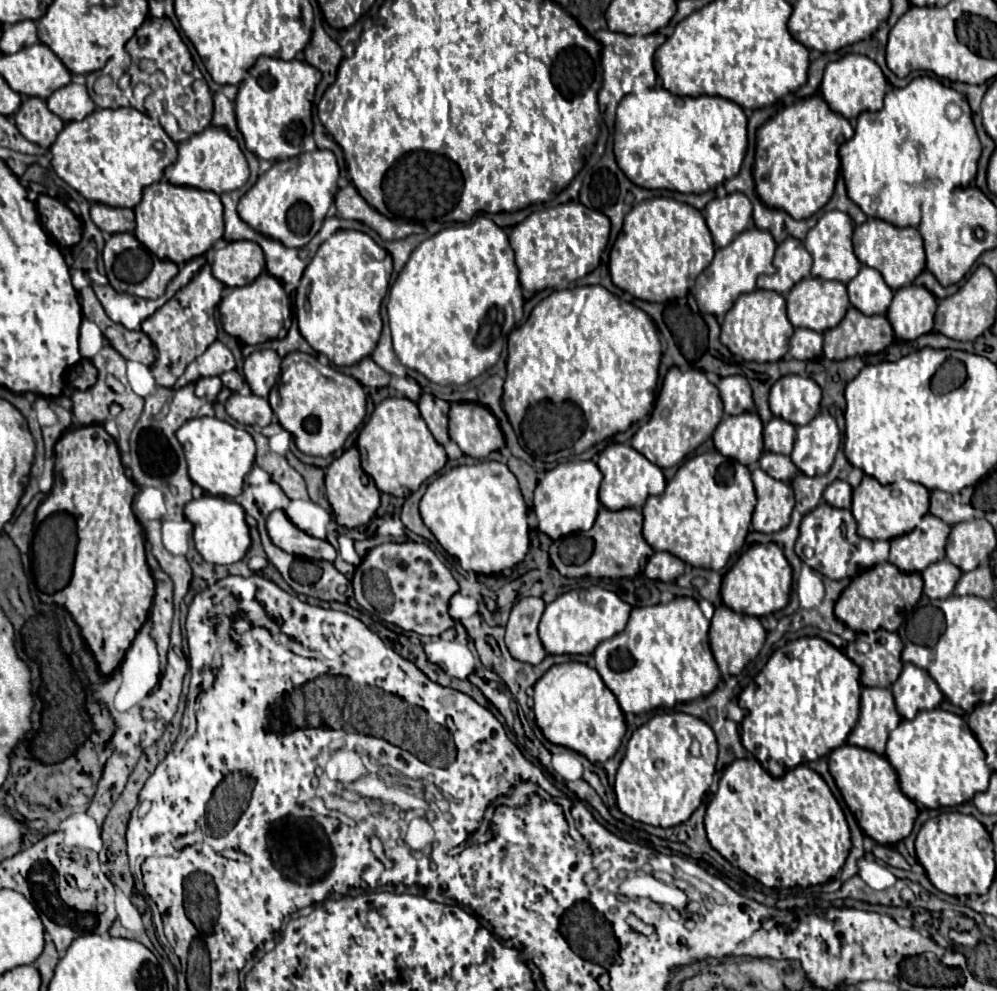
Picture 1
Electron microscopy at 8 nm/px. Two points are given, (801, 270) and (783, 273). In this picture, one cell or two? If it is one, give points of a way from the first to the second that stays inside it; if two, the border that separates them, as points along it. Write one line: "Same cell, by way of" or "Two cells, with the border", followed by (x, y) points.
Same cell, by way of (784, 269)

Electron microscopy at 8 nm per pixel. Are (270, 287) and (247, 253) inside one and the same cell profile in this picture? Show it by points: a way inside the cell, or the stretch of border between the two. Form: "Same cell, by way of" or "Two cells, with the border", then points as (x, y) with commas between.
Two cells, with the border (228, 290), (254, 282), (265, 271)

